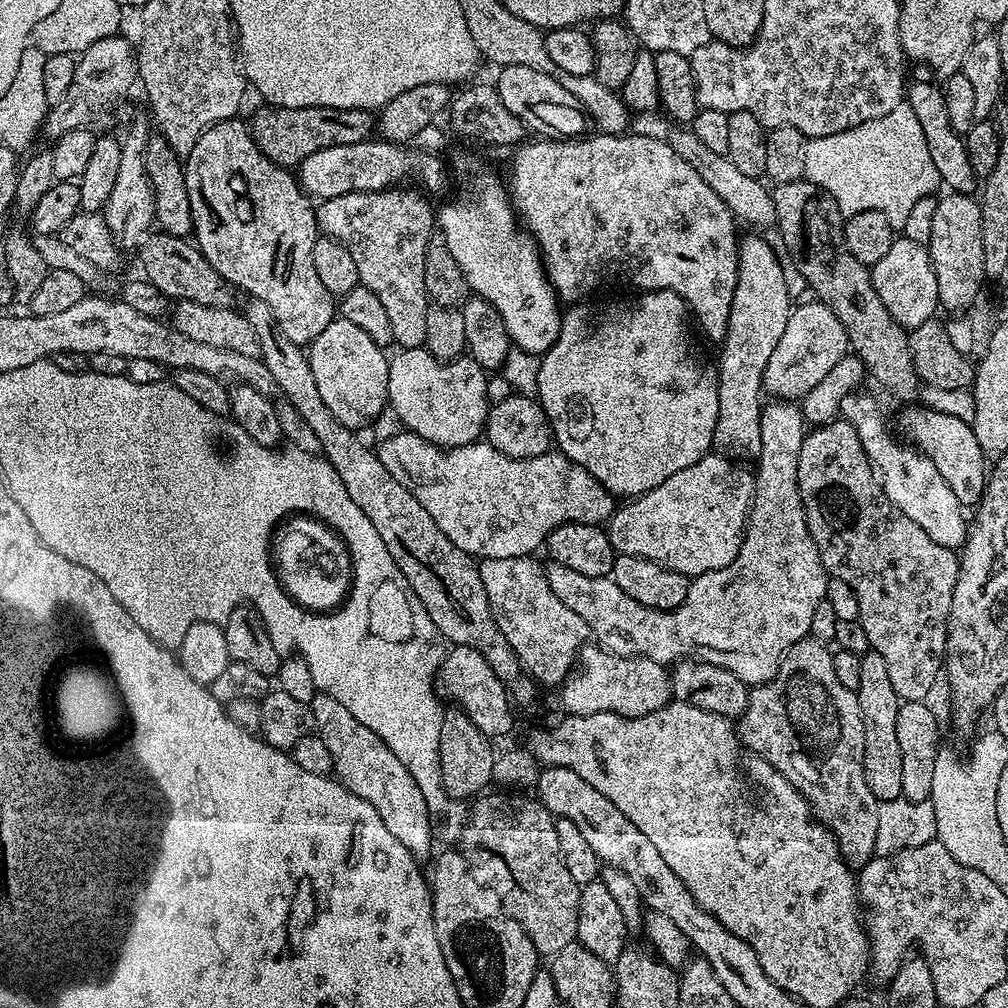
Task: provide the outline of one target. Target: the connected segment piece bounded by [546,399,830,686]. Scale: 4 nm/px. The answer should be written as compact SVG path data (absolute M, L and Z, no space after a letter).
M781 399L775 403L765 403L761 410L761 452L754 460L752 506L748 509L748 523L744 525L738 554L730 566L695 577L689 583L686 598L677 608L668 612L647 608L642 602L634 602L630 594L622 594L607 576L586 578L586 574L566 570L561 564L547 565L550 590L554 590L562 606L586 622L599 647L615 656L645 656L665 666L681 660L710 662L730 670L730 674L737 676L743 684L755 686L773 680L784 655L808 636L810 617L818 602L825 599L830 577L820 561L820 548L814 546L798 490L798 454L806 435L804 414L799 403Z

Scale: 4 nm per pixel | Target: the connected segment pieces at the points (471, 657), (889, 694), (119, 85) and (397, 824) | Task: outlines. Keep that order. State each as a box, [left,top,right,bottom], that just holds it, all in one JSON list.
[[435,646,514,738],[858,651,902,802],[42,34,138,142],[310,695,434,858]]

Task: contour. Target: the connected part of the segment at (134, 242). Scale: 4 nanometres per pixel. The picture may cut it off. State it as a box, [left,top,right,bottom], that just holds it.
[102,120,156,250]

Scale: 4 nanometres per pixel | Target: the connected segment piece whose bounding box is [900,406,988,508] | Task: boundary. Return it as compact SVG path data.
M910 406L900 418L900 426L906 437L924 456L930 458L938 474L955 491L961 505L972 508L979 505L987 484L988 462L984 451L973 433L971 423L960 418L932 411L923 406Z

